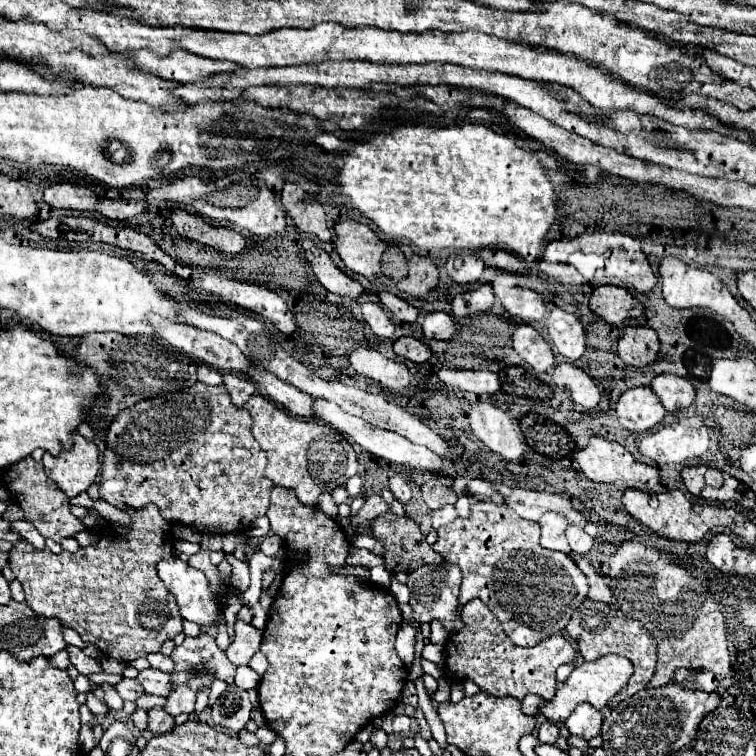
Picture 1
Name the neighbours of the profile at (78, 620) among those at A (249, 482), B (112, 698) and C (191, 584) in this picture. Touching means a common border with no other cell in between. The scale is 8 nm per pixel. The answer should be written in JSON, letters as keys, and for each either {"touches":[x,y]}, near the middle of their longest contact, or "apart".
{"A":{"touches":[158,510]},"B":"apart","C":{"touches":[168,588]}}

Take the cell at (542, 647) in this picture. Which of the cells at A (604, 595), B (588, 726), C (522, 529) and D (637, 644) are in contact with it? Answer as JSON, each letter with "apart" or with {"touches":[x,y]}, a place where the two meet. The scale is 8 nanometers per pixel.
{"A":"apart","B":"apart","C":{"touches":[501,624]},"D":{"touches":[572,642]}}

